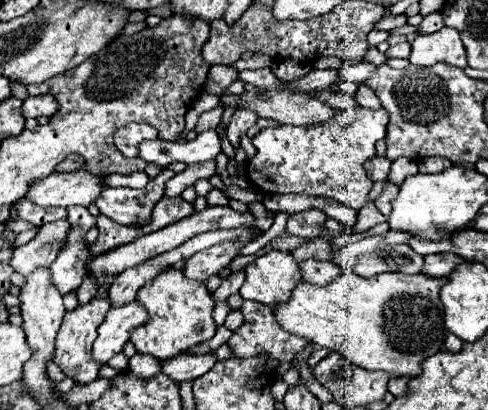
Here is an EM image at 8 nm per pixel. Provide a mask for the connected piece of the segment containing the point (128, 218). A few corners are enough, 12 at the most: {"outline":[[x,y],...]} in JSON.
{"outline":[[170,170],[146,188],[104,188],[94,204],[118,224],[148,224]]}

